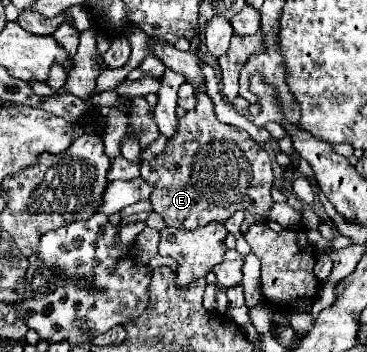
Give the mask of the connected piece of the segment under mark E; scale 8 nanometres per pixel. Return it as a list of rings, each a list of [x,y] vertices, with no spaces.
[[[204,91],[198,93],[196,109],[180,119],[166,149],[154,159],[142,161],[140,175],[156,185],[150,195],[154,213],[158,213],[168,227],[176,229],[196,229],[212,221],[222,223],[236,211],[268,219],[274,205],[270,197],[274,175],[266,149],[246,131],[220,123],[214,115],[214,103]]]

